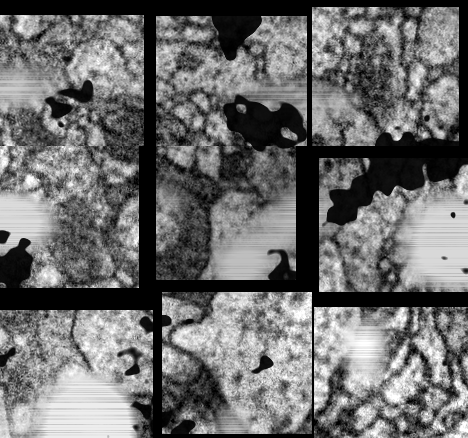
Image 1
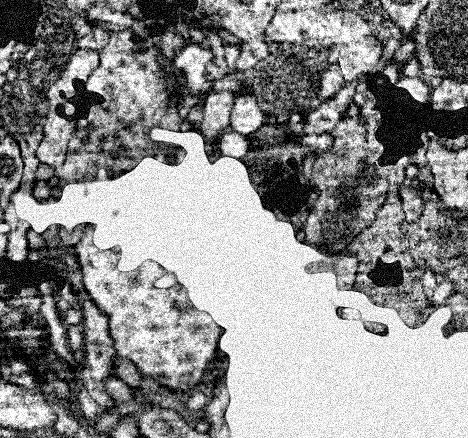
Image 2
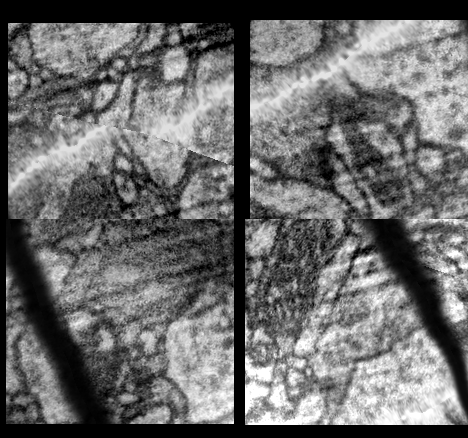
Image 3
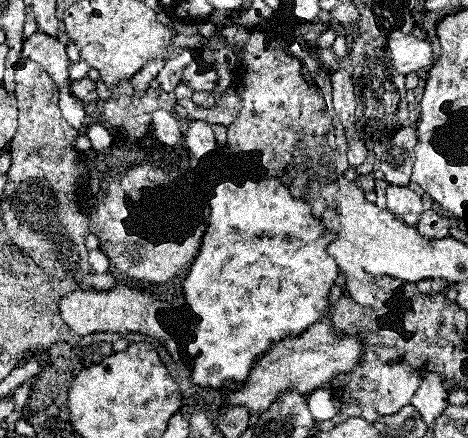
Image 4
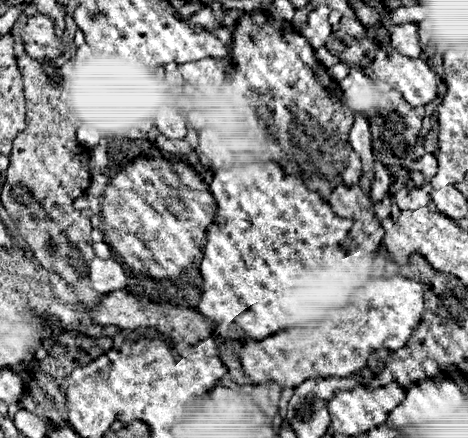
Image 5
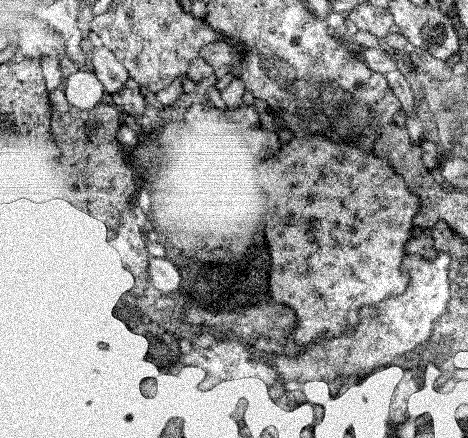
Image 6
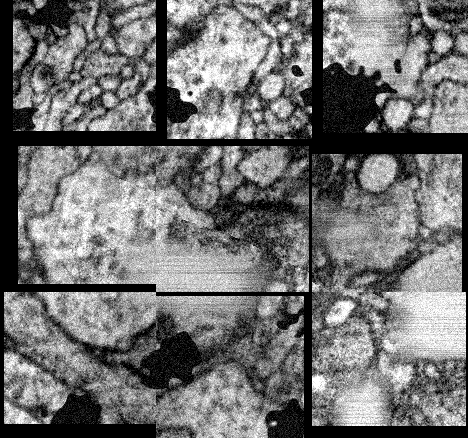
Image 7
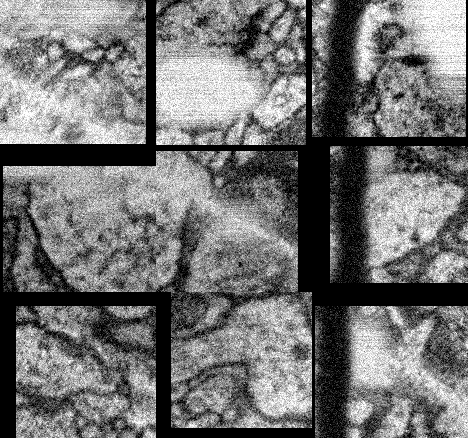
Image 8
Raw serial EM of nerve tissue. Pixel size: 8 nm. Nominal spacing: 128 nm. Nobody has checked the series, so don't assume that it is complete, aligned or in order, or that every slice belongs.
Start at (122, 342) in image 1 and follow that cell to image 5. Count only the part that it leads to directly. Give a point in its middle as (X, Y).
(121, 309)

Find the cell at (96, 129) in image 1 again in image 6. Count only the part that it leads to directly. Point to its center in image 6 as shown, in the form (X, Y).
(132, 102)

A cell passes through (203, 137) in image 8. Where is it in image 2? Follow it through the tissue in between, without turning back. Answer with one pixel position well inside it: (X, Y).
(217, 104)

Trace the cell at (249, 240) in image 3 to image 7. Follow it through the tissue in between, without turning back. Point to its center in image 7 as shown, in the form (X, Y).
(55, 67)

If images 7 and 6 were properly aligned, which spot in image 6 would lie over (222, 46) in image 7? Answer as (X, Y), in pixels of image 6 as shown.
(252, 7)

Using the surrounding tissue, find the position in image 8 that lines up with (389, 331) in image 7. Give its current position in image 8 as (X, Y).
(376, 316)

